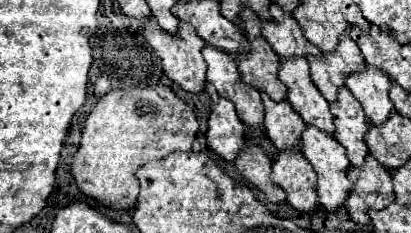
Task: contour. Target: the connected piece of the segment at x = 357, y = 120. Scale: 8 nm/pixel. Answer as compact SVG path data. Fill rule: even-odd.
M342 88L338 92L338 102L334 102L330 110L336 124L334 138L346 148L350 166L360 168L368 156L368 146L364 142L364 134L368 132L368 122L364 112L360 110L358 100L352 96L348 88Z

